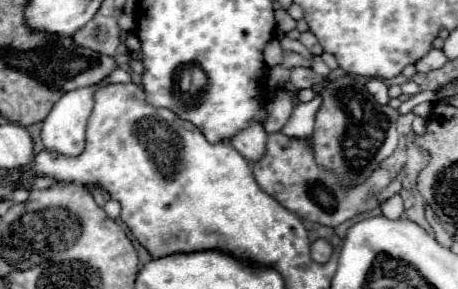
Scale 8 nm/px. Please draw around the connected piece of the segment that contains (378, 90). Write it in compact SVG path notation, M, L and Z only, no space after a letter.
M368 80L366 88L378 100L378 104L388 104L388 100L390 100L388 98L388 88L386 88L386 84L382 80Z

